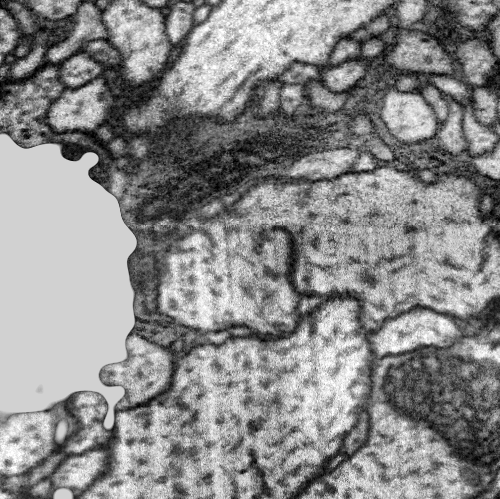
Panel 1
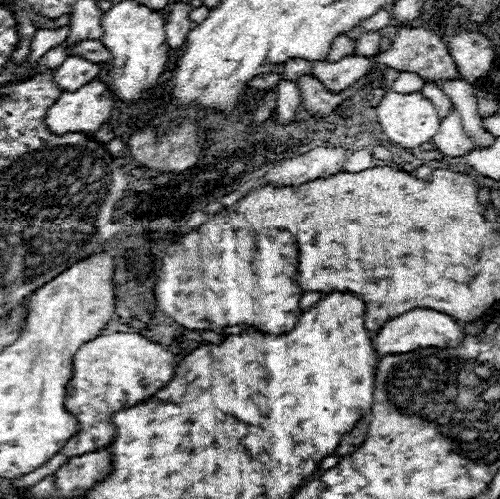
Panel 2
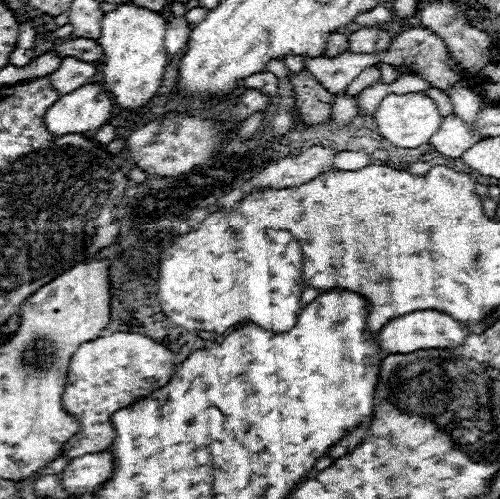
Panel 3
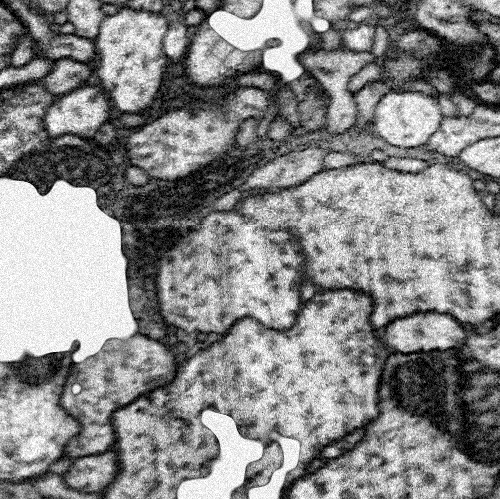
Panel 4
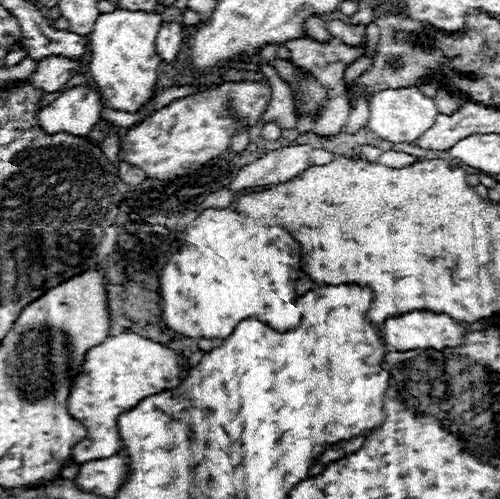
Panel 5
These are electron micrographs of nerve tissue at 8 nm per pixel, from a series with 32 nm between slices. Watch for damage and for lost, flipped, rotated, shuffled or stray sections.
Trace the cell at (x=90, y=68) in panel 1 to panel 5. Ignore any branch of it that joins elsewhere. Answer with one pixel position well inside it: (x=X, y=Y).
(x=54, y=74)

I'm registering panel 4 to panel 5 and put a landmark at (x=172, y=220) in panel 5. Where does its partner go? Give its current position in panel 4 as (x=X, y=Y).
(x=177, y=223)

